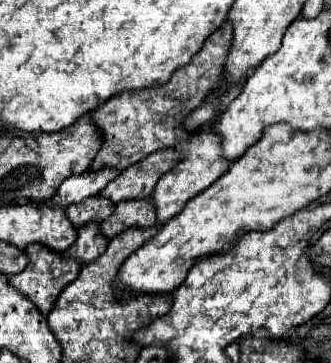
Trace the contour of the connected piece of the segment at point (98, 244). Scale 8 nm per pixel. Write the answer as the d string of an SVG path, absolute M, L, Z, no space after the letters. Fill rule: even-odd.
M89 222L89 226L81 226L79 228L79 238L75 240L75 244L63 252L63 256L71 256L71 258L79 258L83 264L95 260L101 252L105 252L109 244L109 238L105 238L99 230L97 222Z

